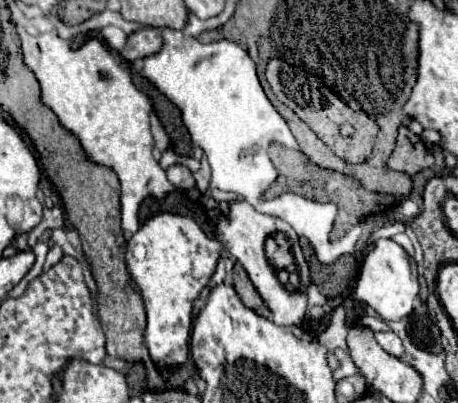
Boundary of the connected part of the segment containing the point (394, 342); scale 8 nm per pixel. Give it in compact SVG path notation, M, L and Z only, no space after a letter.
M388 331L388 333L376 333L376 341L378 341L378 345L380 345L386 353L390 353L390 355L394 355L394 357L398 357L398 359L404 355L402 341L400 341L400 337L398 337L396 333L392 333L392 331Z

